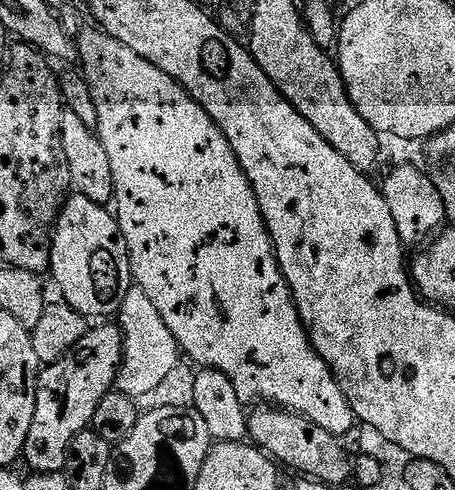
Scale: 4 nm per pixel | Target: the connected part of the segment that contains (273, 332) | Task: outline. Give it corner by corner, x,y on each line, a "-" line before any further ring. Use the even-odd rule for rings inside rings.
96,27
93,28
87,29
81,37
76,37
77,60
85,81
89,83
91,98
95,102
97,137
107,150
107,158
111,158
112,203
117,204
117,208
115,207
117,225
121,227
121,233
127,242
129,265
134,285
136,285
130,288
127,298
123,298
123,306
119,313
121,368
117,372
116,391
130,396
133,392
149,392
149,388
153,388
153,384
161,384
161,376
165,376
165,372
169,372
169,368
173,368
173,340
169,340
169,336
175,334
179,346
194,365
201,368
214,368
227,374
227,378
231,378
231,386
235,386
235,394
239,394
242,404
253,406
258,402
264,402
269,406
284,408
296,415
304,416
315,426
332,432
338,438
343,437
355,425
353,411
339,382
327,366
327,362
323,362
323,358
313,349
313,343
309,341
309,336
297,313
291,290
281,272
277,253
273,250
273,243
269,237
265,219
259,210
259,202
255,198
255,190
251,190
251,182
247,178
247,174
243,174
227,138
219,130
219,126
215,126
215,122
209,117
207,110
203,110
203,106
195,103
187,94
187,90
183,90
183,86
179,86
179,82
175,82
175,78
163,74
163,70
159,70
159,66
151,66
151,62
147,62
147,58
139,58
139,54
135,54
135,50
127,50
127,46
123,46
123,42
111,38
106,32
100,31

